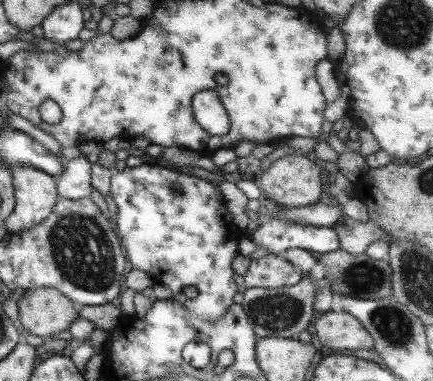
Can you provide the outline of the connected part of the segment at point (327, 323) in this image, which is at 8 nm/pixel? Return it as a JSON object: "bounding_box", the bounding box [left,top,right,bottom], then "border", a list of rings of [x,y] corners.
{"bounding_box":[314,311,374,350],"border":[[[328,311],[314,318],[318,340],[332,350],[368,350],[374,341],[370,333],[347,312]]]}

